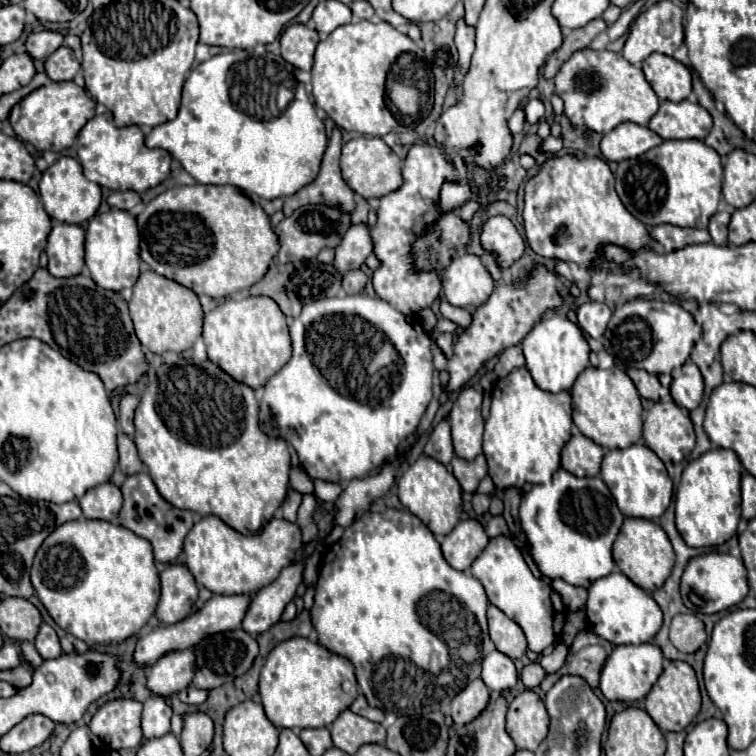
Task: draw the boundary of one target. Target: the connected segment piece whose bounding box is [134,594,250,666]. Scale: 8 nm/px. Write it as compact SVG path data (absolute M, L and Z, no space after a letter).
M214 594L210 600L212 602L204 602L192 616L180 620L178 624L172 624L172 626L166 626L166 628L158 628L158 630L152 630L150 634L144 634L138 640L138 644L136 644L136 652L134 652L136 662L146 666L146 664L156 662L160 656L168 654L172 650L196 646L196 642L200 642L208 634L218 634L218 632L224 632L224 630L240 628L242 620L244 620L244 614L248 610L248 604L250 604L250 596L246 596L246 594L230 594L230 596Z

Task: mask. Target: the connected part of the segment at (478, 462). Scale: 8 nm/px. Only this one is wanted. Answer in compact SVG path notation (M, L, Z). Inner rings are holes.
M480 454L476 456L472 462L464 460L464 458L452 458L452 474L458 478L460 486L464 492L476 492L478 482L486 476L488 466L486 466L486 458Z

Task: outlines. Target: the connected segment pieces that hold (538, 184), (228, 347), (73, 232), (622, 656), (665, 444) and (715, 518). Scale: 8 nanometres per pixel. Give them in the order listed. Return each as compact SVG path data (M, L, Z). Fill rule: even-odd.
M550 156L538 166L538 174L524 186L526 200L526 240L544 258L576 262L590 270L600 244L612 242L628 250L638 250L652 242L648 228L632 218L614 190L614 174L602 158L592 156Z
M268 296L226 300L204 316L204 342L208 358L238 382L258 388L292 358L290 334L282 310Z
M56 222L48 236L48 272L58 278L70 278L84 266L84 228Z
M644 642L638 646L614 646L600 676L600 690L608 700L620 700L620 702L642 700L662 674L662 662L664 654L652 642Z
M672 400L666 402L656 402L646 418L644 418L644 442L650 450L654 450L658 454L658 458L666 464L666 466L676 466L680 464L692 450L694 450L694 426L692 420L688 416L686 410L682 410L680 406L676 406Z
M724 448L708 450L684 468L674 503L676 528L688 546L720 546L730 540L730 534L736 534L740 520L740 476L742 464L736 452Z

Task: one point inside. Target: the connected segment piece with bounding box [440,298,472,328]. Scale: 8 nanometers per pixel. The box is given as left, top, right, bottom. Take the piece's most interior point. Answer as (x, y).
(463, 318)

